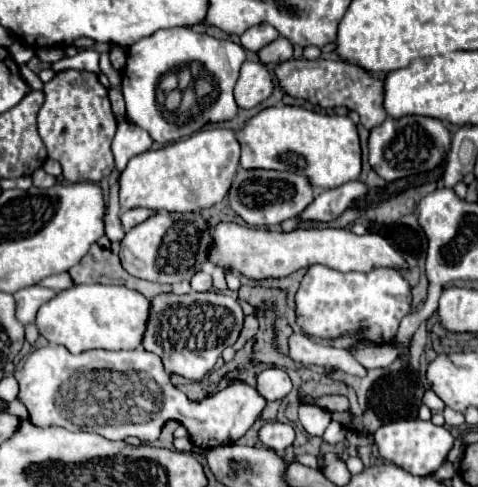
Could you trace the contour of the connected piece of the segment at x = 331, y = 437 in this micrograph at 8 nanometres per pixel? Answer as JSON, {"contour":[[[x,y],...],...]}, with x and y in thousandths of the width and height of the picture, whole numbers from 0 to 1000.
{"contour":[[[692,864],[688,877],[684,877],[684,885],[680,885],[680,893],[676,893],[676,901],[680,901],[688,914],[705,914],[705,910],[722,906],[722,877],[718,877],[713,869]]]}

